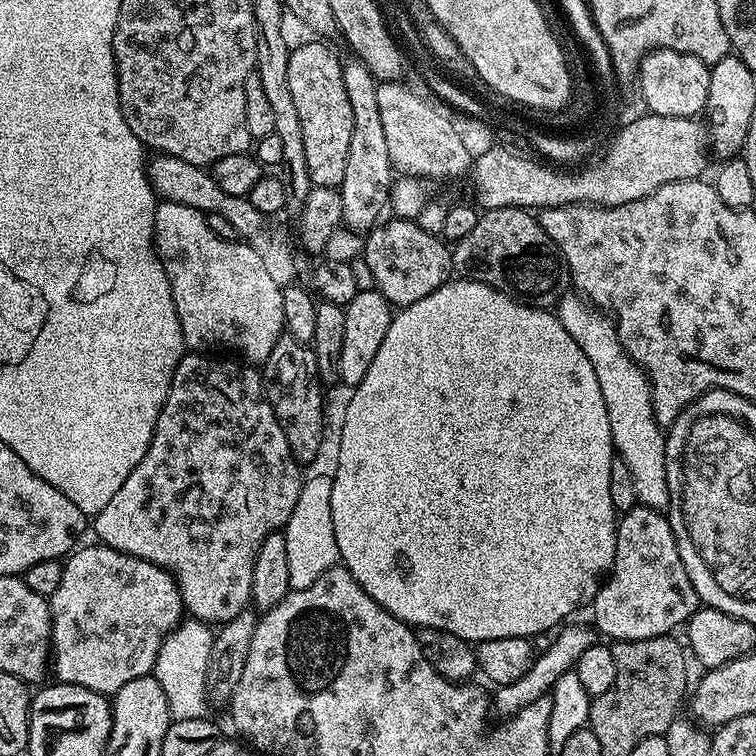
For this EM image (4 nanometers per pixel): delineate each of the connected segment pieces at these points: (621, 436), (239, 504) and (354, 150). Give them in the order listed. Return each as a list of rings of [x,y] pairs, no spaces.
[[[569,294],[560,299],[554,315],[566,326],[566,334],[582,346],[582,354],[590,358],[598,387],[602,389],[602,402],[606,402],[606,414],[610,418],[610,434],[613,449],[630,466],[634,478],[634,494],[645,508],[667,509],[670,502],[670,486],[666,482],[666,432],[654,418],[652,387],[648,375],[626,354],[616,333],[611,315],[588,303],[579,294]]]
[[[186,354],[178,362],[178,366],[174,370],[174,378],[170,382],[170,390],[166,394],[166,402],[162,406],[162,414],[158,414],[158,422],[154,426],[154,434],[150,446],[146,450],[146,454],[142,458],[142,462],[138,462],[138,466],[134,466],[134,470],[130,470],[130,478],[126,478],[126,482],[122,482],[122,487],[119,488],[118,494],[114,494],[114,498],[110,498],[110,502],[106,502],[106,506],[102,506],[102,510],[91,521],[90,528],[96,531],[95,539],[106,545],[108,548],[113,548],[119,552],[125,552],[136,558],[142,558],[146,562],[154,562],[158,566],[162,566],[167,572],[172,573],[176,578],[176,585],[180,587],[180,593],[184,599],[184,607],[189,617],[204,621],[208,626],[219,626],[230,622],[230,618],[234,618],[238,614],[244,612],[252,599],[252,579],[254,578],[254,558],[258,558],[258,550],[262,546],[262,542],[266,542],[266,538],[271,532],[281,531],[285,527],[288,519],[291,516],[291,511],[294,510],[295,503],[298,502],[299,490],[302,483],[301,465],[296,463],[296,459],[292,456],[290,446],[286,442],[286,434],[282,430],[282,426],[278,426],[278,418],[274,418],[274,410],[270,406],[270,402],[264,393],[264,377],[259,367],[253,366],[247,362],[241,362],[236,358],[224,358],[228,360],[215,360],[215,355],[212,354]]]
[[[360,59],[343,61],[342,83],[346,85],[346,98],[350,98],[350,114],[354,114],[354,130],[350,134],[350,154],[346,154],[346,174],[338,189],[342,202],[340,219],[343,227],[352,232],[367,234],[381,223],[383,212],[389,211],[388,199],[394,179],[390,162],[390,146],[386,146],[386,133],[382,127],[382,113],[378,110],[377,79]]]

